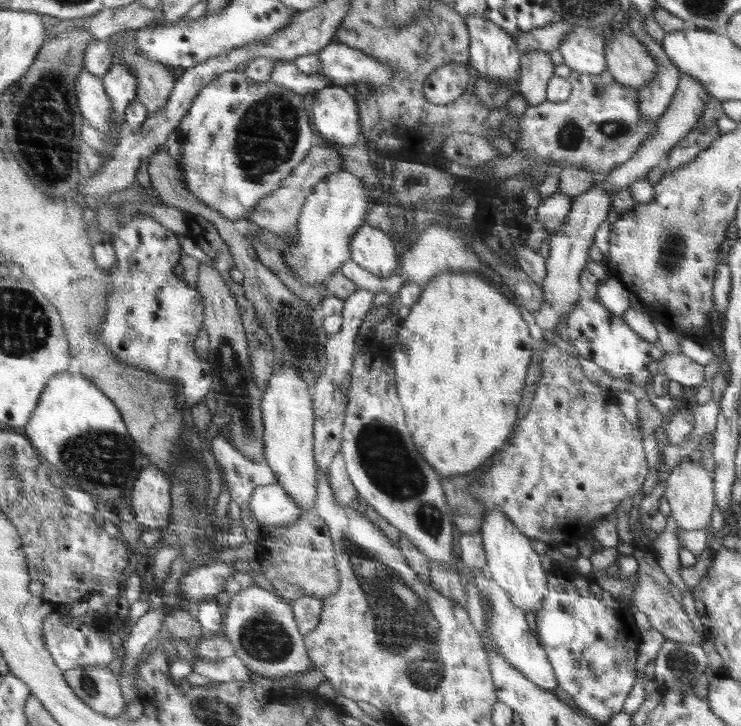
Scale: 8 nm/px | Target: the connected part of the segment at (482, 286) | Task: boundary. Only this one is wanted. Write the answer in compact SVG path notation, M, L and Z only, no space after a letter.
M445 272L433 276L428 283L423 285L420 298L410 307L410 313L403 319L394 351L394 370L396 370L396 388L401 404L405 409L405 423L410 434L413 436L414 444L418 444L418 452L434 464L434 470L440 476L458 476L472 472L480 465L484 465L498 450L504 447L504 440L512 432L514 420L519 416L518 405L522 398L522 386L526 382L528 367L530 367L530 356L532 356L532 340L528 334L528 326L522 320L520 312L488 282L478 278L474 272Z

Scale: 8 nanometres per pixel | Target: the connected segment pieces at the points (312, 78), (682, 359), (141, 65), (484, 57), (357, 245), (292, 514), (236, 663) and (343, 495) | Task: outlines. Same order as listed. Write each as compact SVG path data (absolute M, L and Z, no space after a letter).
M293 60L276 63L269 73L269 80L302 96L334 86L333 81L330 81L321 72L312 75L304 74L297 68Z
M665 352L664 358L662 358L662 372L666 374L670 381L679 382L682 386L700 387L706 381L704 380L704 367L691 360L688 356L685 356L684 353Z
M124 29L110 36L111 40L117 40L117 44L119 44L117 48L119 60L115 62L125 64L131 70L133 76L137 78L138 100L148 110L149 116L152 116L156 112L164 110L164 106L168 104L168 98L170 98L170 94L176 84L175 76L164 64L151 58L146 58L140 51L137 51L137 46L133 43L133 32L135 32L135 29Z
M468 15L465 18L465 23L468 25L468 29L469 29L469 39L472 41L472 43L470 44L470 56L471 56L471 60L472 60L472 65L473 67L479 72L479 77L482 80L486 80L488 82L490 82L490 84L498 84L498 86L506 86L506 88L510 88L510 86L512 86L512 84L516 84L516 86L518 86L519 80L520 80L520 72L521 72L521 53L518 50L518 42L517 40L514 38L514 36L512 34L510 34L510 32L508 32L508 30L503 29L500 25L494 24L494 21L491 21L488 17L485 16L480 16L480 15Z
M364 224L351 240L351 258L368 272L384 278L398 267L398 252L387 234Z
M268 484L256 488L246 506L261 526L280 526L293 523L304 512L289 497L282 485Z
M236 655L194 663L193 671L210 678L216 684L228 681L249 682L251 670Z
M341 450L333 456L330 463L329 485L331 486L334 500L337 500L337 504L364 514L369 504L361 497L361 494L355 489L355 486L349 479Z

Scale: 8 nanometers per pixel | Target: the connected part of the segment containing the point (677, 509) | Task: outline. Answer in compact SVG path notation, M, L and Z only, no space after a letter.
M685 458L664 477L665 491L663 496L671 508L671 518L685 530L705 530L710 524L710 514L714 508L716 490L712 490L712 472L698 462Z

